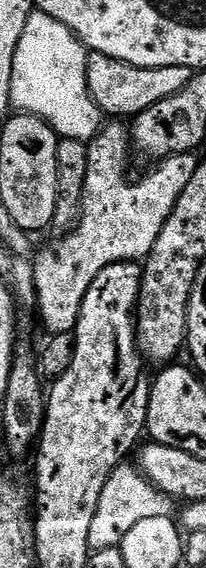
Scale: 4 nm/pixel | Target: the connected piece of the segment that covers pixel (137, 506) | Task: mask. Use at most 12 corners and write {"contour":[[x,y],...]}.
{"contour":[[135,466],[110,473],[90,525],[89,548],[121,541],[173,500]]}

